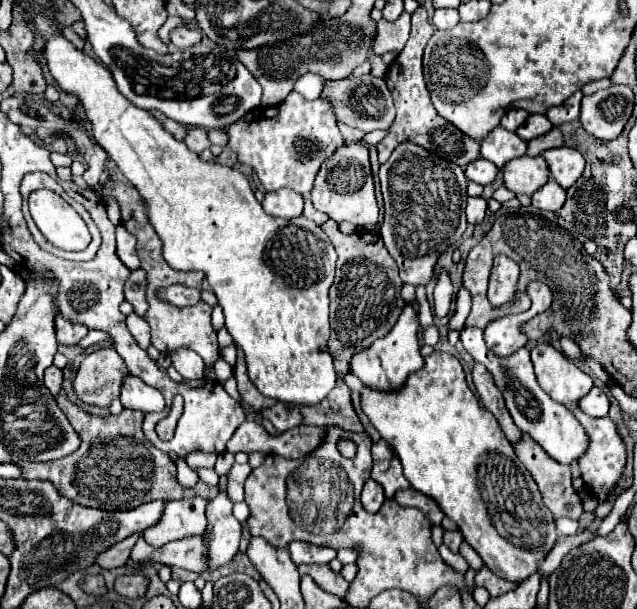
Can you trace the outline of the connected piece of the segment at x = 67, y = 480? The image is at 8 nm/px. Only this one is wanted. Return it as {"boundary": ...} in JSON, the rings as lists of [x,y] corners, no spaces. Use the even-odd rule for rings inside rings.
{"boundary":[[[58,394],[56,404],[70,420],[72,428],[78,432],[82,444],[80,448],[54,462],[16,462],[26,480],[48,480],[64,494],[64,498],[100,510],[132,510],[144,502],[152,500],[180,500],[180,498],[216,498],[218,486],[208,486],[198,482],[192,488],[186,488],[176,478],[176,464],[162,450],[156,450],[142,432],[142,412],[122,410],[118,416],[92,416],[78,408],[72,400]]]}

